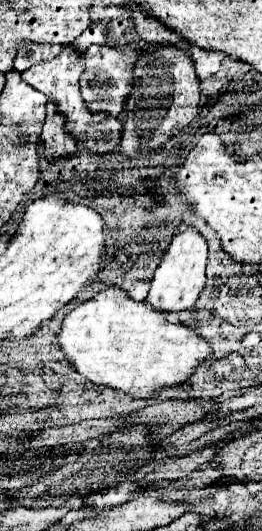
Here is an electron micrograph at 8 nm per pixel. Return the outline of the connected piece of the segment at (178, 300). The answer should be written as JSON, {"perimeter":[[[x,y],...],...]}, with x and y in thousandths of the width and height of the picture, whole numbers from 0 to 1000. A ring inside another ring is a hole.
{"perimeter":[[[740,427],[687,431],[656,446],[656,458],[641,461],[641,469],[580,522],[580,537],[573,537],[557,567],[580,571],[588,578],[611,578],[634,586],[725,582],[740,574],[740,567],[756,563],[763,548],[779,544],[779,533],[786,533],[779,507],[786,507],[786,450]]]}

